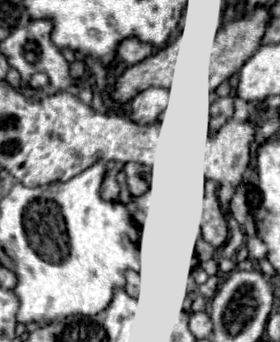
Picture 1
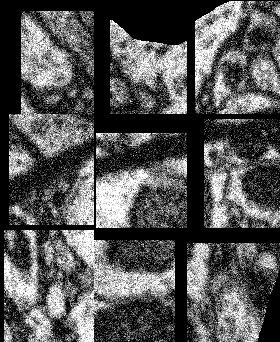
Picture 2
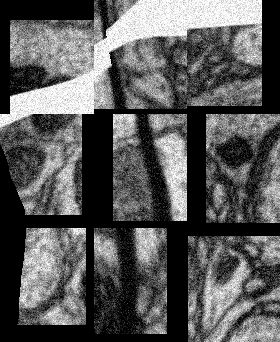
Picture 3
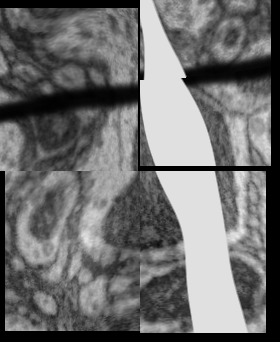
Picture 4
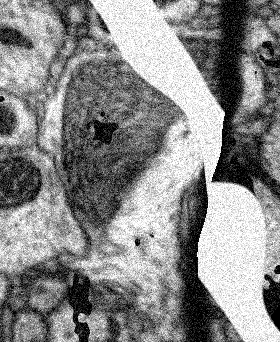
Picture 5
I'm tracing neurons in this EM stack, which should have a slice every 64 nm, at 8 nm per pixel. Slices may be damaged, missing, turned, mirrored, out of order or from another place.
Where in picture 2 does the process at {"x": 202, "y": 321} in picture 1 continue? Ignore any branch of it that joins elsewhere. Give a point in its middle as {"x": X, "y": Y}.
{"x": 56, "y": 304}

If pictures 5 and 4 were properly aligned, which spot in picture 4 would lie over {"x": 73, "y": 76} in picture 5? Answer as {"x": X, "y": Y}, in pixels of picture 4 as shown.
{"x": 235, "y": 206}

